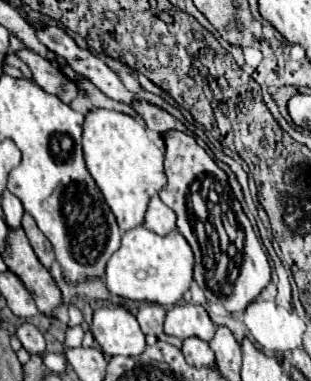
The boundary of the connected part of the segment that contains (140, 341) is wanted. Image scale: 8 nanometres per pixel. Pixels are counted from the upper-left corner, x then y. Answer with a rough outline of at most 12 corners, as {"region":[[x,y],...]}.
{"region":[[124,307],[94,311],[92,335],[106,357],[138,357],[144,333]]}

